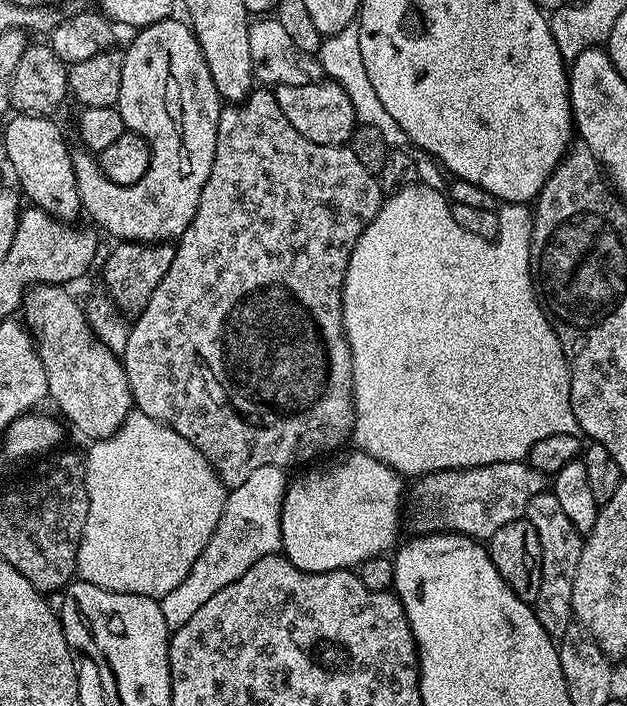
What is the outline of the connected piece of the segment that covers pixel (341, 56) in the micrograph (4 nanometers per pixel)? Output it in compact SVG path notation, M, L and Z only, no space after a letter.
M353 22L343 30L338 30L338 34L323 37L318 59L324 76L333 84L342 86L342 90L346 90L346 95L350 98L350 106L354 106L354 114L360 124L379 130L382 138L386 138L389 149L409 147L408 135L404 133L402 126L398 126L398 122L394 122L394 118L390 118L390 113L386 111L386 106L382 106L377 92L374 91L374 85L366 74L366 65L362 62L362 49L358 42L358 23Z

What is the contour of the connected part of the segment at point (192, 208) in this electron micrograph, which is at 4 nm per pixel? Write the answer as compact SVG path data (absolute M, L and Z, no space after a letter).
M169 18L148 27L141 27L132 45L124 52L122 66L122 90L116 104L127 131L138 134L150 146L150 166L138 182L130 186L118 186L106 178L100 169L100 161L87 150L72 153L74 178L78 182L80 207L93 220L97 229L105 228L117 241L139 240L145 244L175 241L190 226L198 210L198 198L202 198L202 186L210 178L210 166L214 162L218 118L222 101L210 78L206 58L191 27L183 19Z

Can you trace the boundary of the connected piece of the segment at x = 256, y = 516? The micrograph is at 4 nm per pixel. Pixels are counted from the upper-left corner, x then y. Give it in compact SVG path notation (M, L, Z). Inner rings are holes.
M262 466L242 482L242 486L231 489L224 497L224 509L222 518L210 534L210 542L206 542L206 550L198 554L198 562L178 582L170 594L161 596L159 599L160 609L166 618L169 629L175 630L186 626L190 622L190 617L197 610L206 606L206 601L214 598L222 586L230 586L230 582L238 582L242 574L258 558L266 558L281 551L280 539L282 530L280 529L280 511L284 501L284 490L286 487L285 469L274 466Z

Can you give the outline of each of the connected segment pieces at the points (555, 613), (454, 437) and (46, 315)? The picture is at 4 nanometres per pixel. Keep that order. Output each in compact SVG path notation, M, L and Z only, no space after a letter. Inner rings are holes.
M550 490L539 492L534 498L530 498L526 519L530 526L534 526L534 530L538 530L538 542L542 546L542 582L538 586L538 598L534 602L536 617L542 630L549 632L553 638L560 638L574 624L572 591L574 574L578 570L578 558L582 558L584 536L576 531L570 518L566 518L562 505Z
M417 182L415 184L407 184L404 188L395 189L389 196L392 197L389 200L387 197L381 203L376 217L362 230L362 234L358 238L358 242L348 259L346 274L344 275L344 286L340 290L338 319L342 325L342 335L347 340L348 349L352 355L352 409L356 416L352 419L351 439L353 441L356 440L355 447L363 452L365 456L373 456L378 462L390 466L394 471L400 473L401 477L409 478L408 476L412 476L411 478L419 478L431 472L441 472L442 470L450 470L451 468L477 468L478 466L490 466L494 462L524 460L528 455L528 451L534 446L534 442L542 442L542 438L550 438L554 434L577 435L580 432L580 427L574 418L574 410L570 406L570 370L568 369L568 363L562 354L562 346L558 342L558 338L554 334L550 322L546 322L546 314L542 314L542 306L538 306L536 295L532 289L532 279L530 278L530 238L532 237L533 209L528 204L507 205L508 220L506 216L506 232L508 228L508 256L504 256L503 250L498 246L499 243L482 238L470 230L462 230L462 226L458 226L458 222L454 222L452 204L449 197L441 189L428 188L425 184Z
M33 284L24 293L22 320L36 341L40 361L46 370L50 400L60 407L59 415L69 425L72 423L82 435L89 436L89 441L95 442L113 436L132 413L134 410L132 391L126 378L123 359L109 350L101 340L97 340L92 325L88 323L85 309L82 304L80 308L79 302L68 291L67 287L58 284Z

